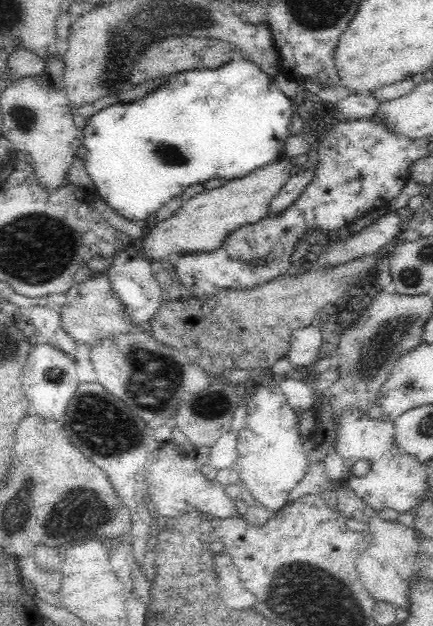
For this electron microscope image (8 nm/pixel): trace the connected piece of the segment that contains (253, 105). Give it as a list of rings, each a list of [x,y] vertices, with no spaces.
[[[231,60],[211,71],[185,71],[135,103],[115,103],[89,117],[93,121],[87,123],[87,131],[81,130],[83,137],[87,133],[83,143],[89,149],[85,168],[106,205],[129,221],[143,221],[190,185],[217,177],[244,177],[284,156],[293,102],[277,88],[274,78],[249,60]]]

